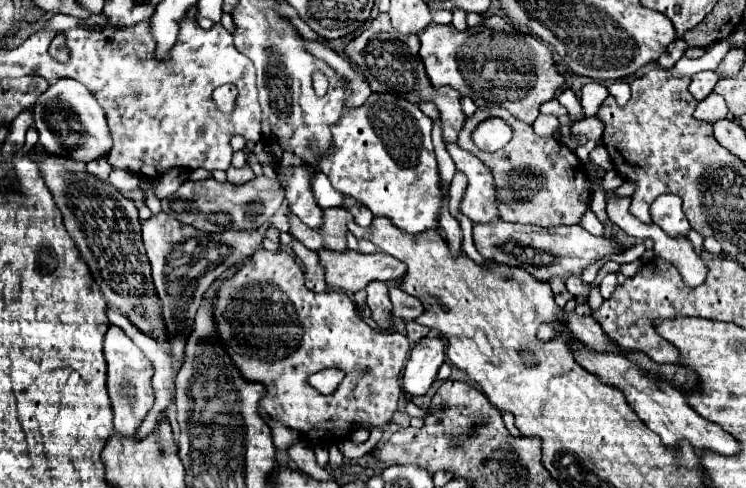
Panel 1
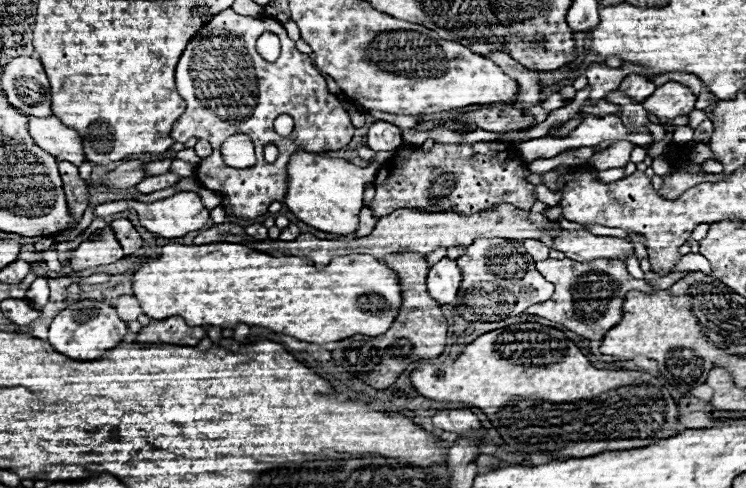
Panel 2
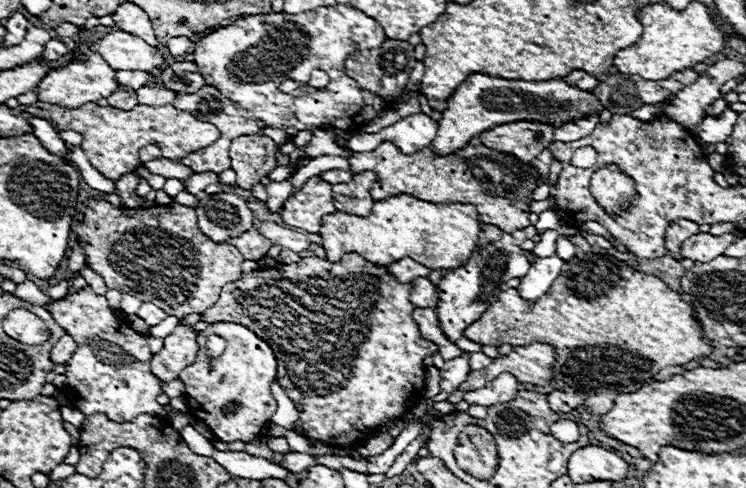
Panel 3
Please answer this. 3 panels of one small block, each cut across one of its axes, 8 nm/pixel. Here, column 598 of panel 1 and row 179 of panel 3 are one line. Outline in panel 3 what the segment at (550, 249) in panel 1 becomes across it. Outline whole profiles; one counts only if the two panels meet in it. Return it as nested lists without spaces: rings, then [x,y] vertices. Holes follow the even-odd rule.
[[[240,136],[230,146],[232,170],[236,172],[236,184],[244,190],[252,190],[270,170],[276,168],[278,144],[268,136]]]

